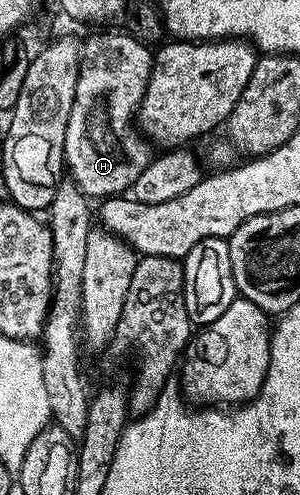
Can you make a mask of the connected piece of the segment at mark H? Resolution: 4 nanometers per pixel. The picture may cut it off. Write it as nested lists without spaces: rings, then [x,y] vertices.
[[[94,33],[87,41],[85,39],[81,42],[79,78],[76,79],[75,102],[72,103],[68,118],[63,151],[69,180],[91,199],[125,194],[136,183],[136,179],[140,179],[140,171],[144,171],[144,167],[148,167],[152,160],[151,142],[143,136],[136,124],[138,109],[148,87],[152,53],[145,49],[146,45],[137,36],[134,37],[126,33]]]

